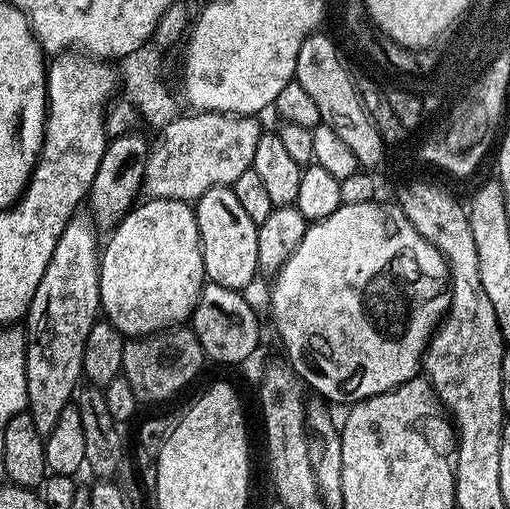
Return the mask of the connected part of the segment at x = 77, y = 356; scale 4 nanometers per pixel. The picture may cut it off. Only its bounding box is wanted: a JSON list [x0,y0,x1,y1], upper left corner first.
[24,210,100,437]

